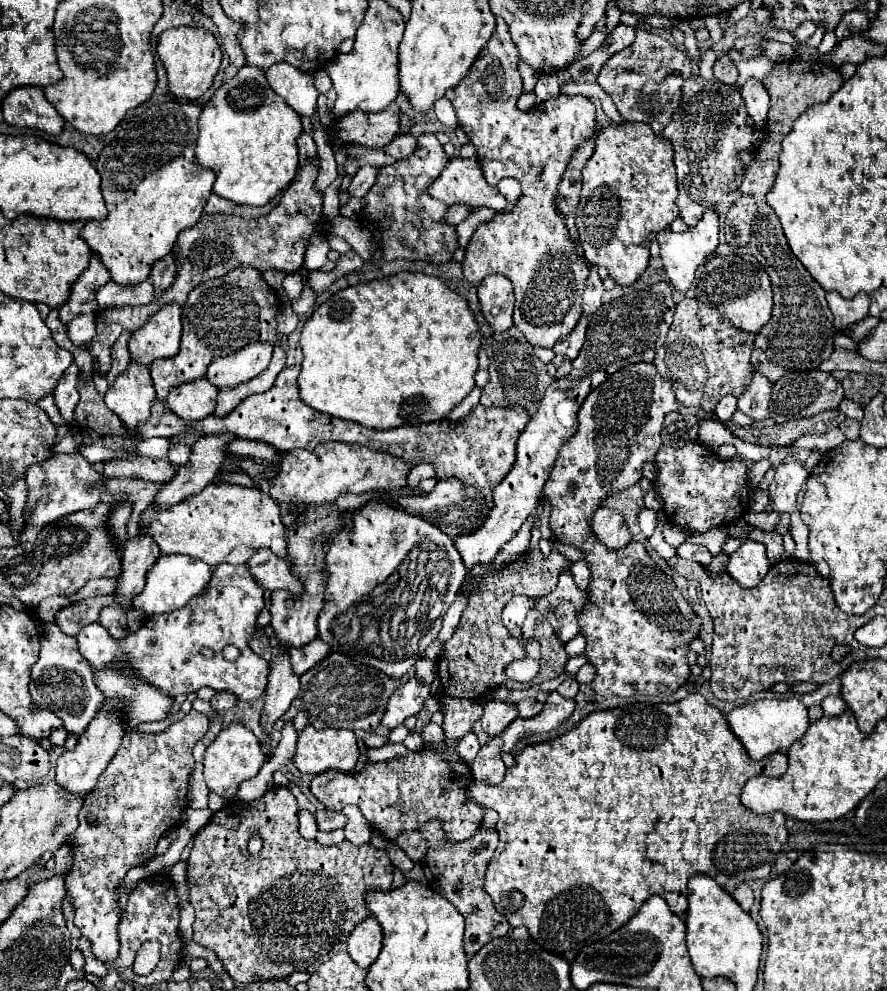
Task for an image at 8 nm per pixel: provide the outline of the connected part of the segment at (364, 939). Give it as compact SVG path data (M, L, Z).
M368 917L360 925L356 925L356 929L350 933L348 955L358 967L368 969L376 961L380 949L382 949L382 927L374 917Z

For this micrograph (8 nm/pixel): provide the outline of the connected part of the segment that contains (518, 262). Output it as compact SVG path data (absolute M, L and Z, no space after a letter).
M496 19L496 29L488 45L478 53L478 59L472 63L468 75L456 85L454 89L448 89L446 97L452 101L452 107L458 117L458 125L464 129L464 133L470 137L470 143L476 147L480 167L484 171L484 179L488 185L496 187L500 179L514 177L522 185L522 197L516 203L512 211L500 213L490 221L482 221L468 247L466 247L466 259L462 261L462 271L466 281L472 287L478 287L486 275L504 275L512 281L514 293L516 293L516 307L514 307L514 325L524 333L524 337L532 345L540 347L554 347L556 341L564 341L568 333L576 327L578 319L582 317L582 293L586 289L588 279L588 261L578 253L574 239L568 233L566 221L560 215L560 209L556 209L556 195L558 195L558 183L560 177L566 171L566 165L578 149L580 141L586 141L592 133L592 127L596 125L596 109L592 101L584 95L558 95L556 99L548 99L544 103L538 103L530 111L520 111L516 107L518 97L522 95L522 79L518 73L518 59L516 45L510 39L508 25L504 19Z

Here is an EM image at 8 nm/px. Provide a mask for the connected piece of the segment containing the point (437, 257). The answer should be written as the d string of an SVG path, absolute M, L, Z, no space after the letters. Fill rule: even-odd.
M428 133L418 137L418 147L416 153L412 153L412 157L380 169L380 179L376 181L374 189L366 195L362 219L372 233L372 243L378 249L382 249L386 261L420 259L430 263L446 263L458 249L456 229L444 225L442 221L446 205L426 193L438 177L438 173L444 169L446 161L448 157L442 151L442 145L438 143L436 135Z

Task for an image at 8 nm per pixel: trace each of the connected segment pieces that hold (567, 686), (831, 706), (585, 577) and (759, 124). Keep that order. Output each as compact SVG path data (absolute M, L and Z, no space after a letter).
M568 677L568 679L564 679L560 685L558 685L558 689L556 689L562 697L566 697L566 699L574 699L576 695L578 695L578 681L574 679L574 677Z
M826 697L822 709L824 709L824 717L838 717L846 711L846 703L842 697Z
M574 561L574 563L570 565L570 573L572 573L574 583L578 585L578 589L588 589L588 581L590 581L588 565L584 565L582 561Z
M748 79L744 87L740 89L748 115L754 121L754 129L762 129L768 113L768 93L764 93L764 87L758 79Z

